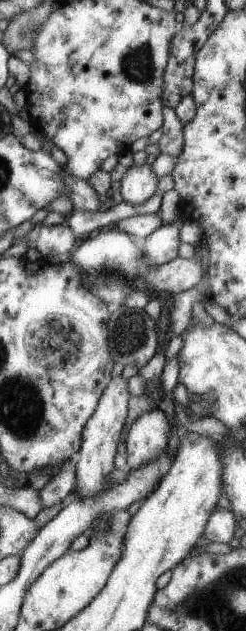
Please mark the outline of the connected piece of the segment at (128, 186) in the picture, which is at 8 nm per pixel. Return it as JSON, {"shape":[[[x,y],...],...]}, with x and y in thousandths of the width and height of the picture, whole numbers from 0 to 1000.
{"shape":[[[581,258],[512,268],[484,292],[496,317],[549,325],[585,320],[634,306],[642,281],[626,277],[610,261]]]}

